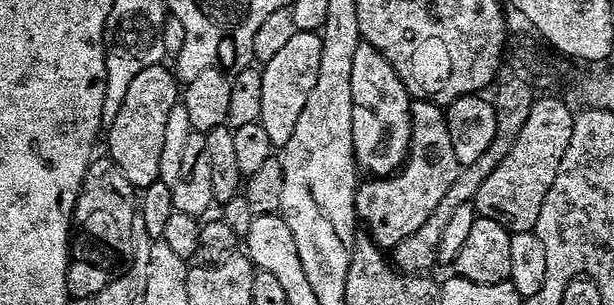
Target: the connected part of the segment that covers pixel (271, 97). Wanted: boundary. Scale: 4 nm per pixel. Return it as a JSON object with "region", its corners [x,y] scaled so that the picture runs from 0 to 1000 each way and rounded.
{"region":[[[485,75],[469,111],[467,131],[425,213],[423,233],[430,269],[430,348],[425,393],[443,426],[448,452],[464,452],[482,387],[489,387],[489,361],[495,361],[495,321],[502,321],[502,295],[508,295],[508,269],[515,269],[515,243],[521,243],[521,190],[528,177],[528,98],[521,85],[500,85]]]}

